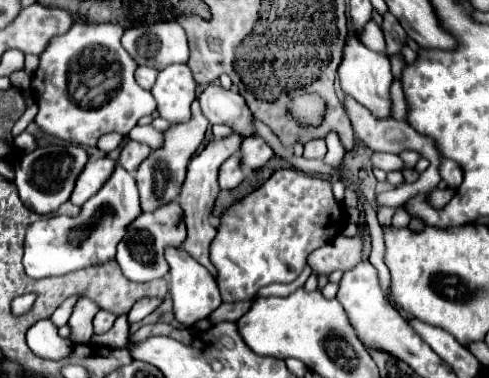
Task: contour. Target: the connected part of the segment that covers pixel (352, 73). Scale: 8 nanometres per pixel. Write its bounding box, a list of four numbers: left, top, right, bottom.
[339,21,393,117]

